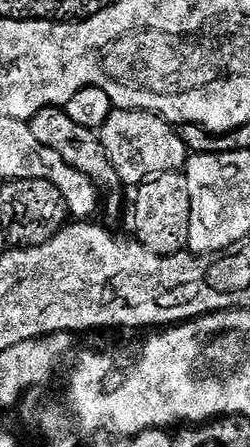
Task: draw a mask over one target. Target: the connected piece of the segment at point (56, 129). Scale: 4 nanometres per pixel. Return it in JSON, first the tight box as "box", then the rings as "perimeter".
{"box":[28,106,124,218],"perimeter":[[[57,106],[38,107],[28,119],[28,126],[40,144],[65,160],[69,167],[77,169],[92,181],[97,190],[104,196],[103,212],[113,218],[122,213],[124,207],[124,183],[111,162],[108,160],[103,146],[100,145],[96,133],[76,121]]]}

